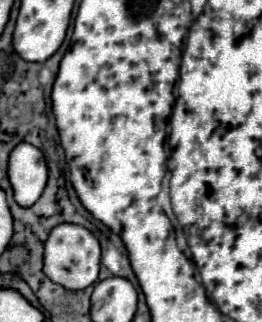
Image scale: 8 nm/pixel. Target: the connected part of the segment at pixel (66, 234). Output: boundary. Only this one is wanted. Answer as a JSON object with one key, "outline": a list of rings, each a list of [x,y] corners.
{"outline":[[[64,223],[52,229],[50,239],[46,241],[44,249],[44,275],[54,281],[56,285],[62,285],[64,289],[78,291],[90,287],[98,279],[100,271],[100,243],[98,239],[82,225]]]}

